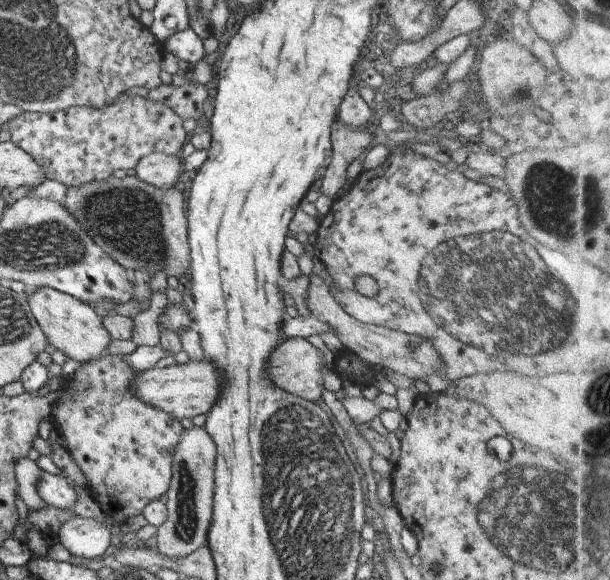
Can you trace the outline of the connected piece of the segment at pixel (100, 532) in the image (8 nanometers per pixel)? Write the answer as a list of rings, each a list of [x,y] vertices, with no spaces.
[[[104,514],[104,522],[99,524],[95,520],[74,516],[72,519],[66,520],[58,530],[58,542],[60,542],[67,552],[73,556],[79,556],[83,561],[99,560],[105,550],[110,549],[109,527],[114,523],[113,518],[109,518]]]

